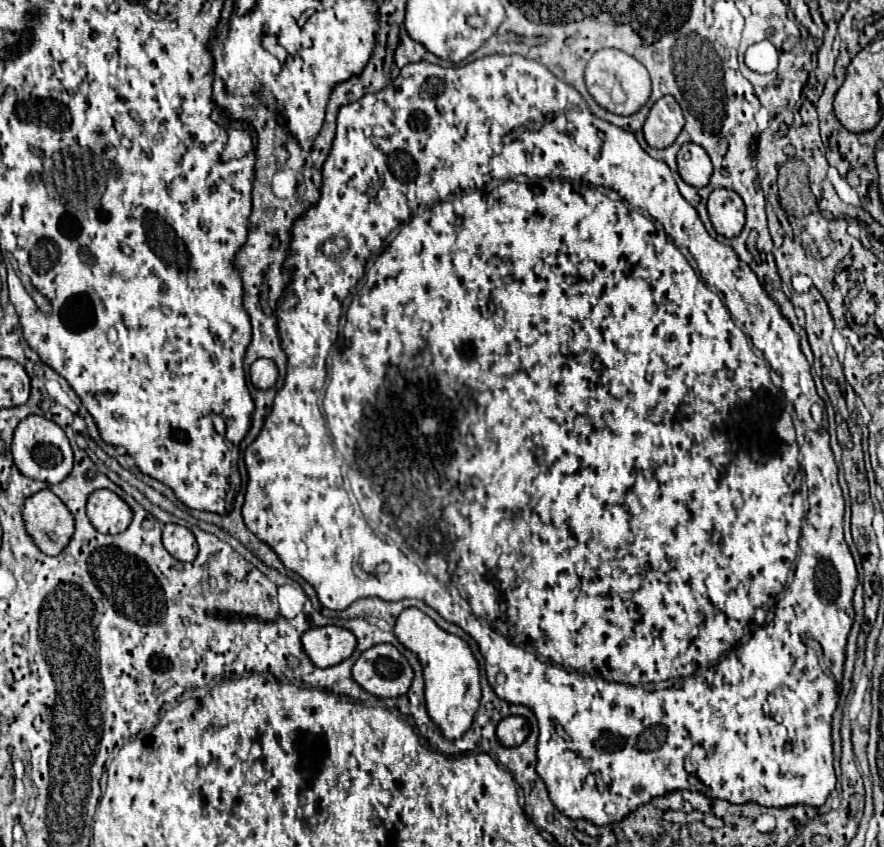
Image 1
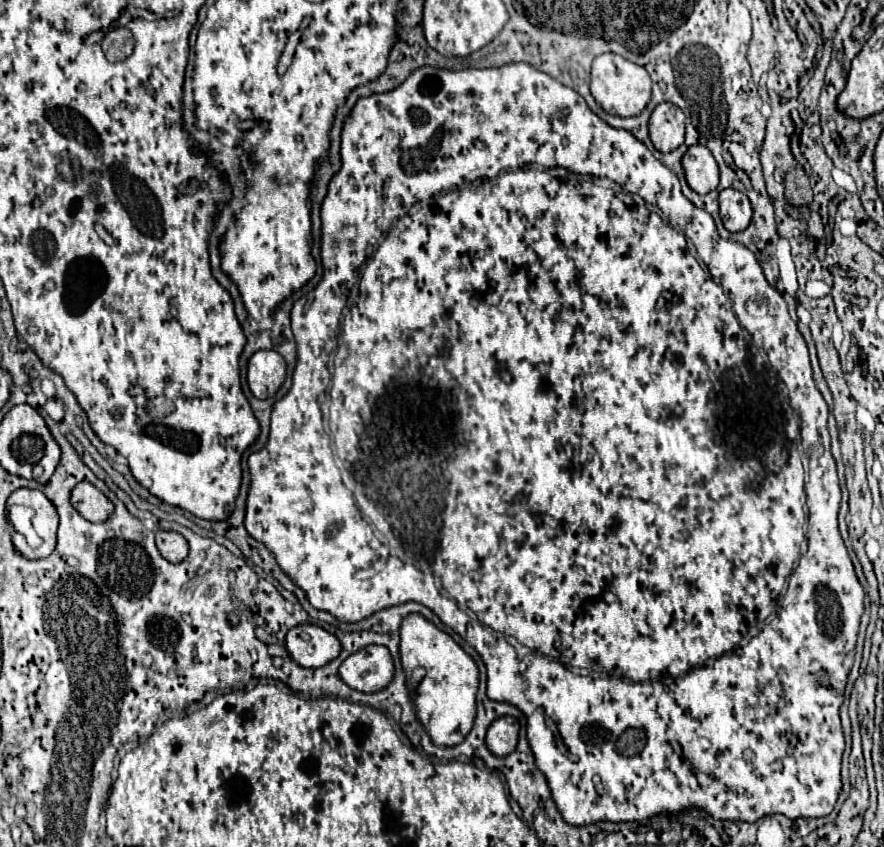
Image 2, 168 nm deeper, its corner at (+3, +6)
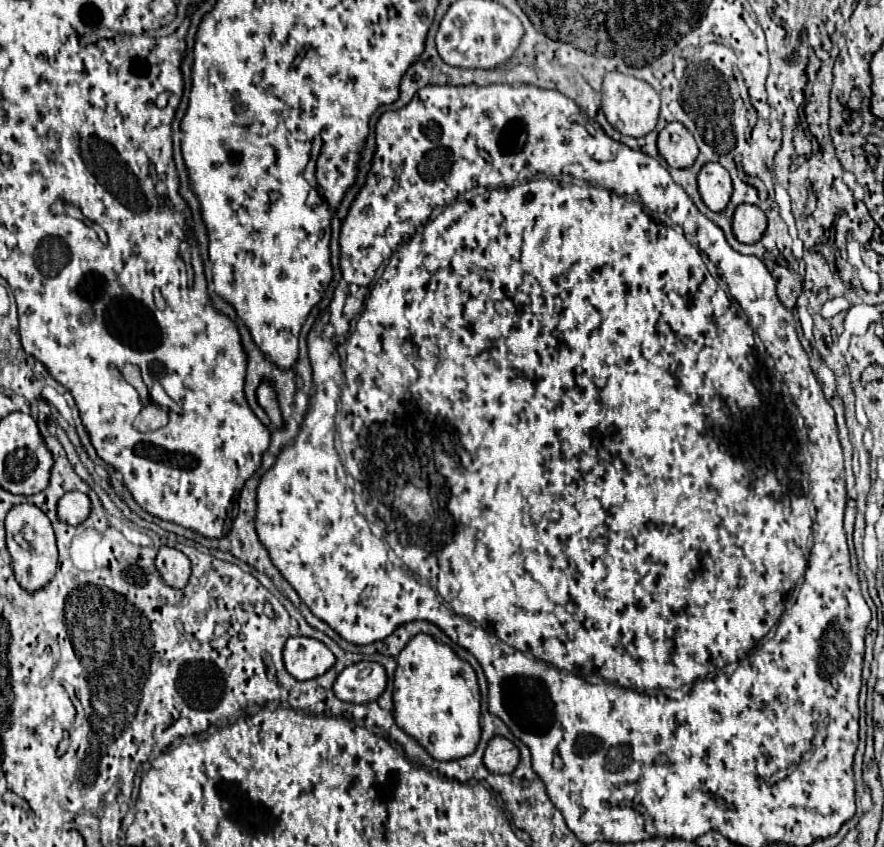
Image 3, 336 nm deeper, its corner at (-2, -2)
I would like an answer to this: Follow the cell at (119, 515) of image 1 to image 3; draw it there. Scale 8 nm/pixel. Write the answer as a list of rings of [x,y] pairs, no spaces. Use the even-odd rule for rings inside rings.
[[[70,491],[58,501],[58,519],[68,525],[84,523],[90,511],[92,511],[92,503],[88,495],[82,491]]]

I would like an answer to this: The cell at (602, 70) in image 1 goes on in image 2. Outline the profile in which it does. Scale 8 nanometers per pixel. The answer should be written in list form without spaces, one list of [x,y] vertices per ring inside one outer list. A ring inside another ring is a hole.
[[[603,53],[595,57],[591,67],[591,95],[607,113],[617,117],[635,117],[651,99],[651,77],[643,71],[643,67],[623,59],[621,55]]]

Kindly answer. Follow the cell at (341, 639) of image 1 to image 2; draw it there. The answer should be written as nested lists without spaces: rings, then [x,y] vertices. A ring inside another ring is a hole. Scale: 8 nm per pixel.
[[[297,625],[285,635],[285,649],[297,665],[317,669],[339,655],[341,643],[317,625]]]

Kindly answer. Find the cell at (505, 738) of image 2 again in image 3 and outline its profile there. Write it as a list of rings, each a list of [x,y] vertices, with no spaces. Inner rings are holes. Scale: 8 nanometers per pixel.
[[[494,737],[490,739],[486,751],[484,751],[484,765],[492,771],[492,773],[512,773],[516,769],[520,761],[520,751],[518,747],[506,739],[506,737]]]

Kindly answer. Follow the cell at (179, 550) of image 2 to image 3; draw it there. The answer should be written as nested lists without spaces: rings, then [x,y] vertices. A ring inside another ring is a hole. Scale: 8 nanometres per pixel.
[[[160,547],[158,557],[156,557],[156,567],[162,575],[162,579],[174,587],[182,589],[188,583],[190,577],[190,559],[174,547]]]

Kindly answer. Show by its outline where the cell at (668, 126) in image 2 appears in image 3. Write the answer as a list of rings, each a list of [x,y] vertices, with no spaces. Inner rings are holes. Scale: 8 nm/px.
[[[668,123],[658,133],[658,151],[670,167],[690,167],[698,157],[698,147],[692,133],[682,123]]]

